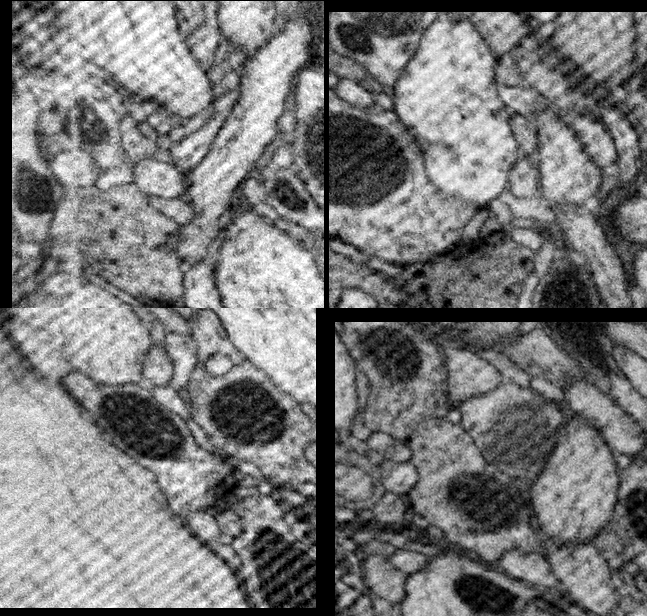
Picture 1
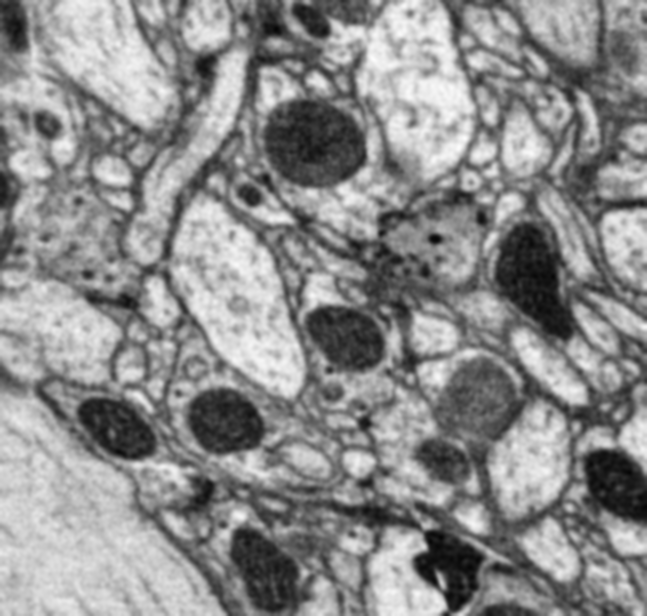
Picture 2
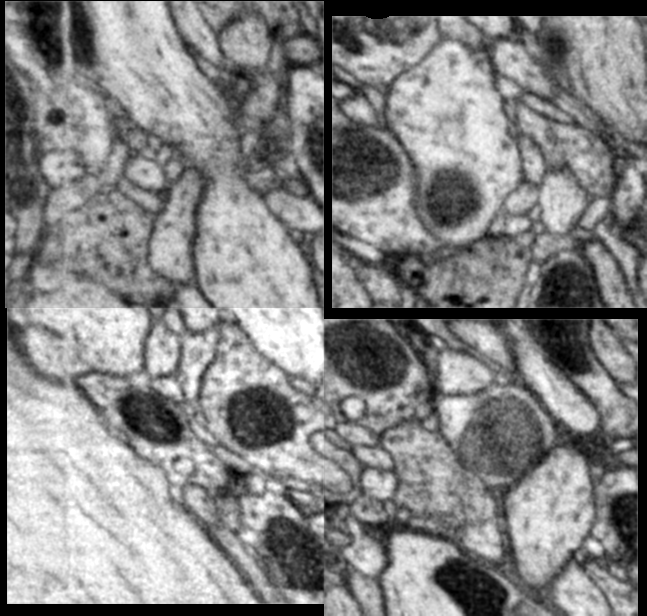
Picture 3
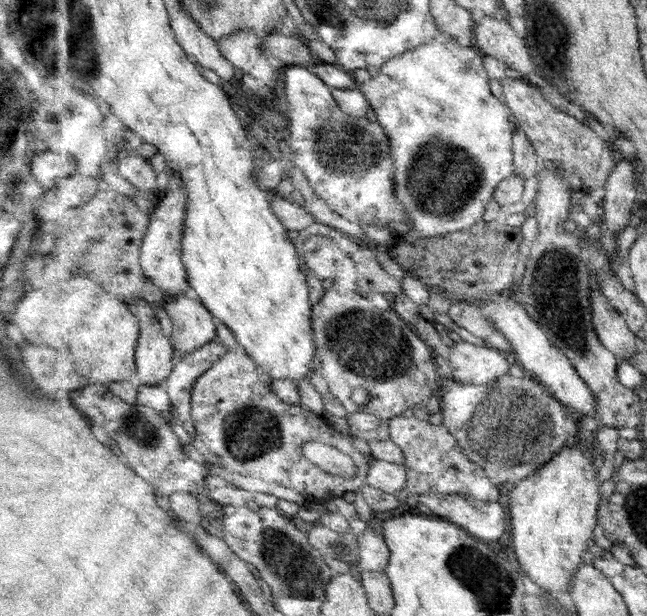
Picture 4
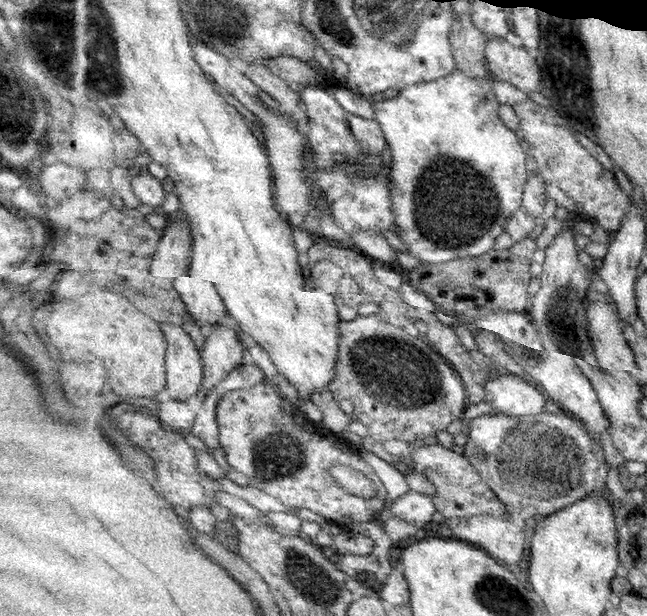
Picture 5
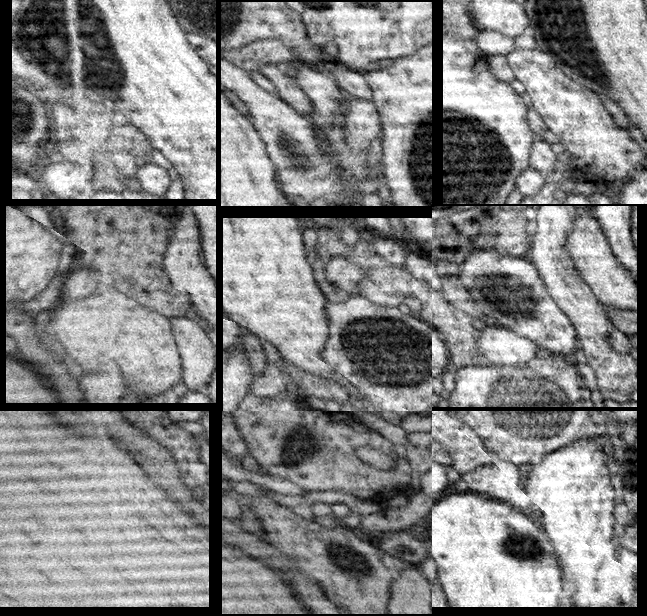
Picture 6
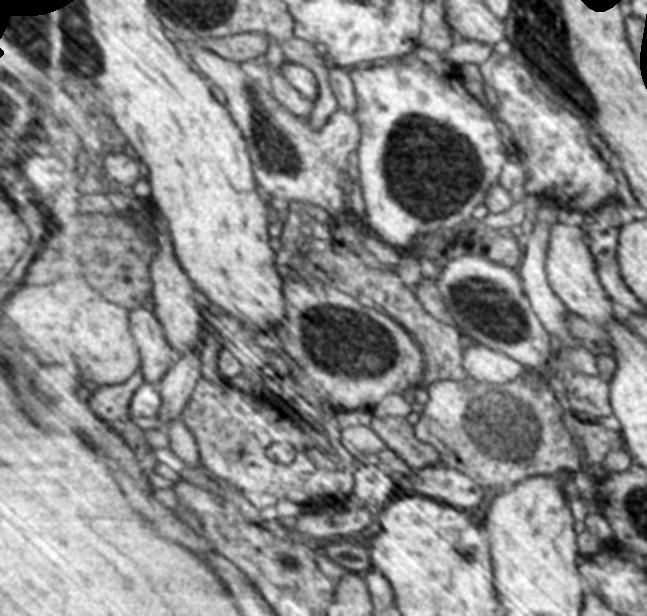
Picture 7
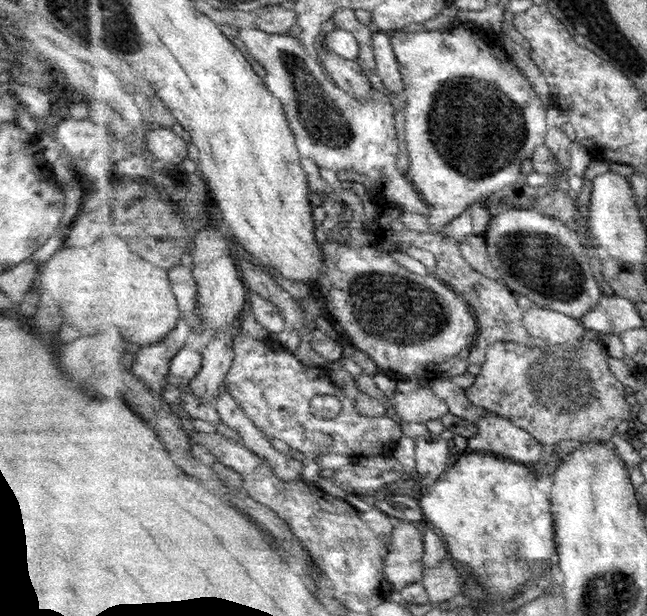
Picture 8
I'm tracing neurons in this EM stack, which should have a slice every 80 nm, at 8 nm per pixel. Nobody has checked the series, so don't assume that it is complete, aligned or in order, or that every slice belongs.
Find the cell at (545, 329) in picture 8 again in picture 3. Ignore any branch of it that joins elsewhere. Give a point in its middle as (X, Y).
(459, 375)

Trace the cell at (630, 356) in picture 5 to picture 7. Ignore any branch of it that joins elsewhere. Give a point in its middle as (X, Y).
(571, 267)

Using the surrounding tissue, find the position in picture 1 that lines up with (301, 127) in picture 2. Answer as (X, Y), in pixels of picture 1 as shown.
(337, 143)

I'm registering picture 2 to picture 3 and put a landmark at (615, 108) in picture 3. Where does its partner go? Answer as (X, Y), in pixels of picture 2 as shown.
(573, 65)

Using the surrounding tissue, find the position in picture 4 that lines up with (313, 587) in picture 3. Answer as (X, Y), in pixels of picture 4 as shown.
(307, 599)

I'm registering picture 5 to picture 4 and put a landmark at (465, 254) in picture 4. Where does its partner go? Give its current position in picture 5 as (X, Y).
(475, 281)

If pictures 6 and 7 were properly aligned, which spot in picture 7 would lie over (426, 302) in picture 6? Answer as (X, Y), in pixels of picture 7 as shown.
(392, 294)

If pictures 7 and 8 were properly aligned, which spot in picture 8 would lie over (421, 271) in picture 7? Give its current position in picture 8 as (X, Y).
(472, 231)

